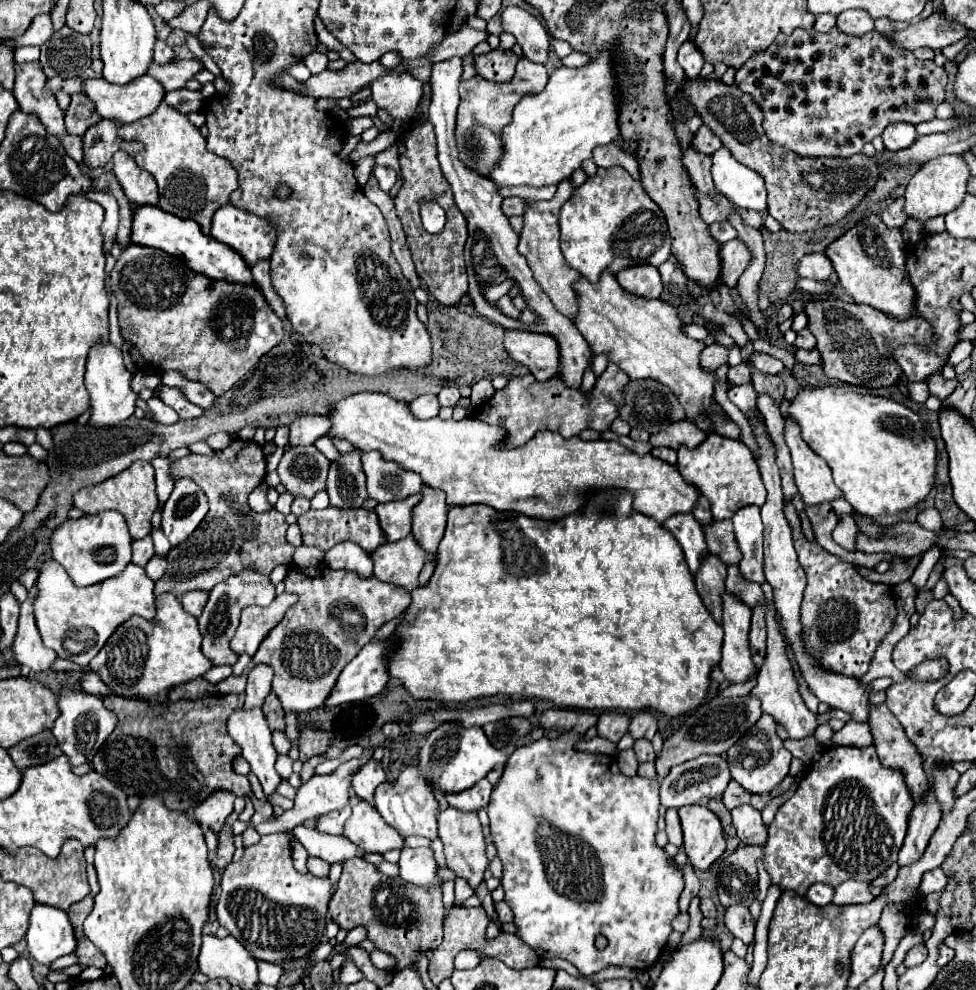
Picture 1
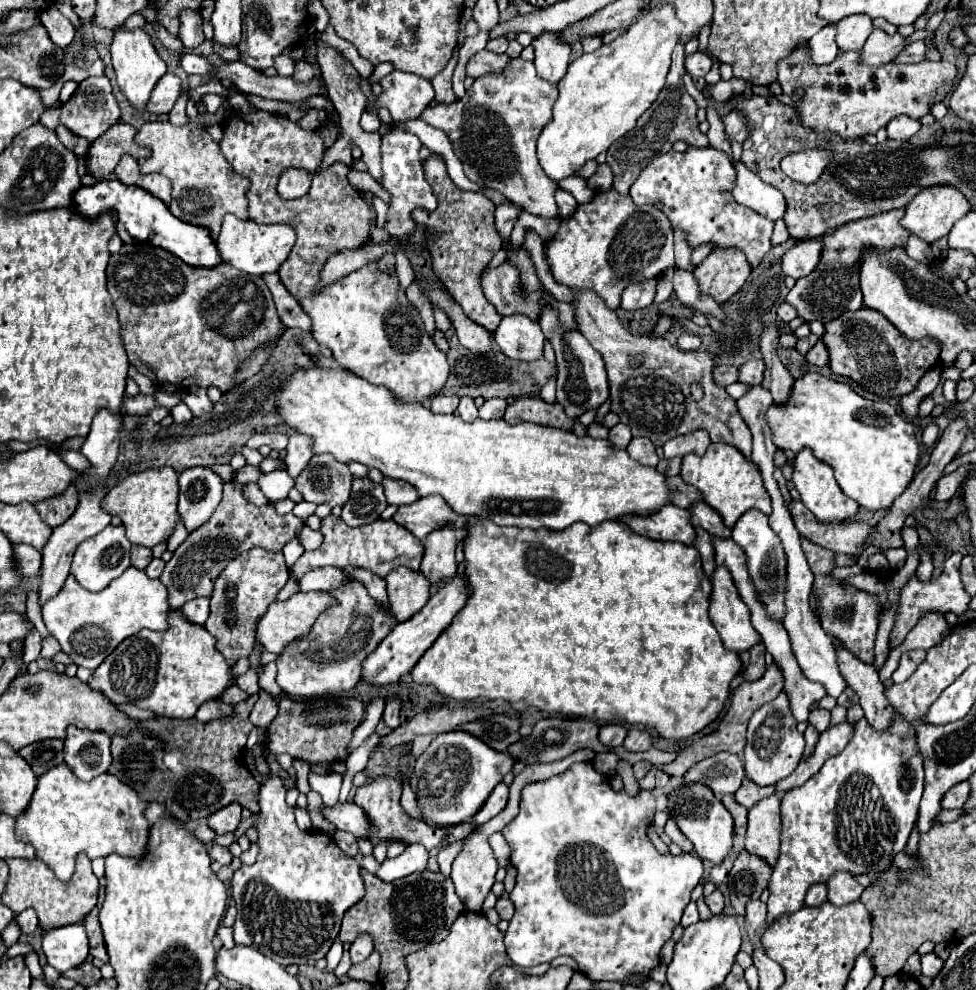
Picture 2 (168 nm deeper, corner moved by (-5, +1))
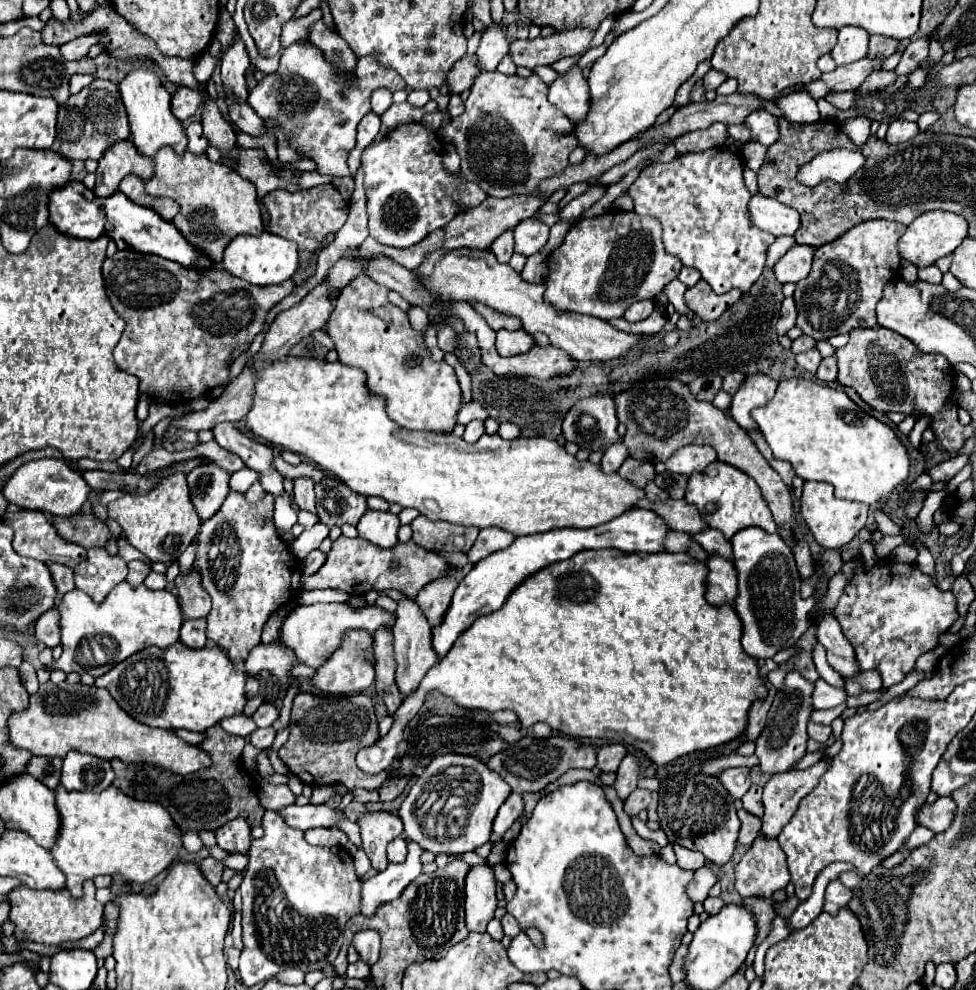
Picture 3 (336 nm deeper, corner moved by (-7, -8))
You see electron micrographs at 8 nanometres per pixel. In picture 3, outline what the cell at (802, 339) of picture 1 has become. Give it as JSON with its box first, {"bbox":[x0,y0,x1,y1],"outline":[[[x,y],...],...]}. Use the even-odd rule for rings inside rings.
{"bbox":[797,349,821,373],"outline":[[[809,349],[809,351],[803,351],[797,355],[797,365],[801,365],[803,369],[807,369],[809,373],[815,373],[815,369],[819,367],[821,363],[821,353],[817,349]]]}

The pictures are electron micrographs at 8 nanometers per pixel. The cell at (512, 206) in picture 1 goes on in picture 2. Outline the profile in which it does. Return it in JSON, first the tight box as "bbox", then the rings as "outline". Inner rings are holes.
{"bbox":[495,204,521,242],"outline":[[[515,204],[497,206],[497,210],[495,210],[495,226],[497,226],[497,232],[503,238],[503,242],[509,240],[511,230],[513,230],[517,218],[519,218],[519,212],[521,212],[521,208],[515,206]]]}

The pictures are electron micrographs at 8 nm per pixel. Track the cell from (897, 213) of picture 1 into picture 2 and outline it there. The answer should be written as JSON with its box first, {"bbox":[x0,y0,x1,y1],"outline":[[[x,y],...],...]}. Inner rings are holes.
{"bbox":[787,210,909,322],"outline":[[[889,210],[873,218],[845,222],[831,234],[823,236],[823,250],[817,268],[809,276],[797,280],[797,284],[787,294],[787,302],[795,306],[797,314],[805,322],[813,320],[829,322],[847,310],[863,308],[863,294],[859,288],[859,274],[857,274],[861,266],[861,254],[871,248],[877,248],[877,252],[889,252],[889,248],[893,250],[895,246],[905,246],[909,232],[901,228],[899,224],[901,218],[903,210]]]}

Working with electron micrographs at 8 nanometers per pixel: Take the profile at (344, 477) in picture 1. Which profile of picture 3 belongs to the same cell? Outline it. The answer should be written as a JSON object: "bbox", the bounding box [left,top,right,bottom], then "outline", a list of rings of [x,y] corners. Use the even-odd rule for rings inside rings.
{"bbox":[357,511,399,549],"outline":[[[365,511],[365,515],[357,523],[359,537],[375,543],[377,547],[389,549],[397,545],[397,527],[399,519],[391,511]]]}

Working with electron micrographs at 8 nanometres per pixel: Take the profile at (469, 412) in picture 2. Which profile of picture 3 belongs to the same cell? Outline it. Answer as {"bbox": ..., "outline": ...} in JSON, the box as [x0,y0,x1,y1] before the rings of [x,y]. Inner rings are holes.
{"bbox":[463,421,485,443],"outline":[[[471,421],[471,423],[467,423],[467,425],[465,425],[463,439],[465,439],[467,443],[475,443],[475,441],[477,441],[477,437],[481,437],[483,433],[485,433],[483,423],[481,423],[481,421]]]}

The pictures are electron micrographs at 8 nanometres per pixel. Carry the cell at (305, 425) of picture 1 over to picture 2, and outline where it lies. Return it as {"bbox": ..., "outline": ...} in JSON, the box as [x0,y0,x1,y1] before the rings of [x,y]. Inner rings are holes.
{"bbox":[285,434,313,480],"outline":[[[293,434],[289,438],[287,444],[287,456],[285,456],[285,466],[287,472],[293,480],[297,480],[297,476],[301,474],[301,470],[305,468],[305,464],[311,460],[313,452],[311,452],[311,440],[305,434]]]}

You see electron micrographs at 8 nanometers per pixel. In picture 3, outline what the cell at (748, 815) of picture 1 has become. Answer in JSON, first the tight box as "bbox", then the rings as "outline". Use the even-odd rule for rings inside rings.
{"bbox":[735,833,789,897],"outline":[[[759,833],[735,869],[735,889],[741,897],[771,897],[773,891],[783,889],[787,883],[789,869],[783,849],[777,839]]]}

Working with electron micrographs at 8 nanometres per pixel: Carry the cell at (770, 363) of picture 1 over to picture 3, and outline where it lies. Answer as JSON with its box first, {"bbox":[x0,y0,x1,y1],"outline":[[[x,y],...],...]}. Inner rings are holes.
{"bbox":[723,373,745,393],"outline":[[[729,373],[725,379],[723,379],[723,391],[727,391],[727,393],[735,393],[739,387],[741,387],[741,383],[745,381],[745,375],[743,373]]]}

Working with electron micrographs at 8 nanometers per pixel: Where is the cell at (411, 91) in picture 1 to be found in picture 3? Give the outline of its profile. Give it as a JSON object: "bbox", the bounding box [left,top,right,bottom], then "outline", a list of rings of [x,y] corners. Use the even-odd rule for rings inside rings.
{"bbox":[407,91,429,107],"outline":[[[411,91],[407,97],[407,103],[411,103],[413,107],[425,107],[429,103],[429,93],[427,91]]]}

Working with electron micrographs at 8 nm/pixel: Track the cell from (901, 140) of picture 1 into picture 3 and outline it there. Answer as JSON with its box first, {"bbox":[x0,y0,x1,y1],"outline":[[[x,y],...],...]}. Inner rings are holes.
{"bbox":[887,119,921,145],"outline":[[[897,119],[897,121],[889,123],[889,129],[887,129],[887,141],[895,145],[895,143],[903,143],[903,141],[913,139],[913,137],[919,135],[919,133],[921,133],[921,131],[919,131],[917,123]]]}

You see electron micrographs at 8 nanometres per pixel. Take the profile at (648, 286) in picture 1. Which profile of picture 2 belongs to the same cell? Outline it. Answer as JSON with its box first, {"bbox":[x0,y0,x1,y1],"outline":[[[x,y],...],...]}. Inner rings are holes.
{"bbox":[621,280,657,310],"outline":[[[647,280],[647,282],[635,282],[629,284],[623,292],[621,298],[621,308],[623,310],[641,310],[653,304],[655,298],[655,284],[657,280]]]}

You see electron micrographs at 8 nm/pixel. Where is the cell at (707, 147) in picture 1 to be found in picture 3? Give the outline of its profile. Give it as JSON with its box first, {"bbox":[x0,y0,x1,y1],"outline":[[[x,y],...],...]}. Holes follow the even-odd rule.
{"bbox":[745,111,777,145],"outline":[[[753,111],[745,119],[745,127],[751,131],[751,141],[757,141],[761,145],[771,145],[777,141],[777,117],[767,111]]]}

